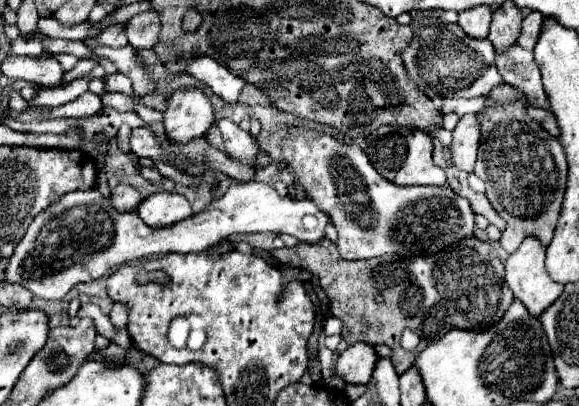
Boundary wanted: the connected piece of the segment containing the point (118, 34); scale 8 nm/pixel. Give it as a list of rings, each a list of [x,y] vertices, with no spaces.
[[[111,24],[111,26],[107,26],[97,38],[85,38],[85,44],[87,44],[87,46],[103,44],[103,46],[111,46],[111,48],[127,46],[129,40],[127,40],[127,36],[125,36],[125,24]]]

